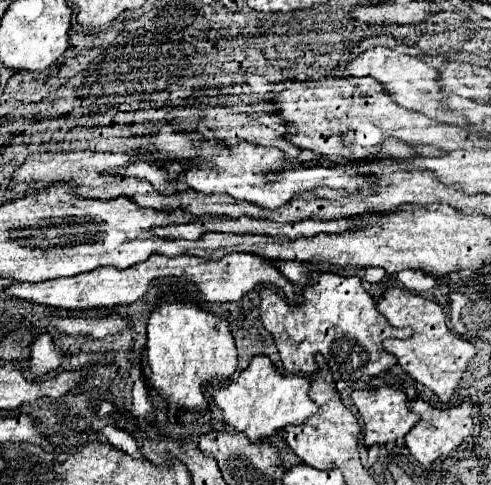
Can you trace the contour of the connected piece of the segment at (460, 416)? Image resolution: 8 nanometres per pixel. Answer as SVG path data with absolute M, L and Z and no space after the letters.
M415 400L415 402L411 402L411 410L415 410L421 416L421 420L417 426L411 428L409 436L405 436L405 442L407 442L407 448L413 454L413 458L417 462L421 462L423 466L429 466L439 456L445 456L451 450L455 450L473 430L469 402L461 402L455 408L441 410L441 408L433 408L433 406L423 406L423 400Z

